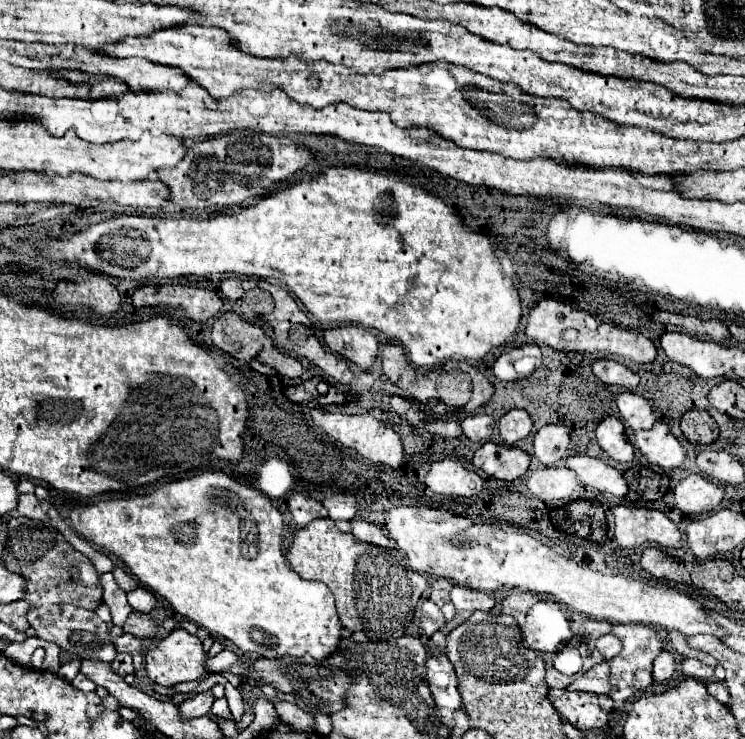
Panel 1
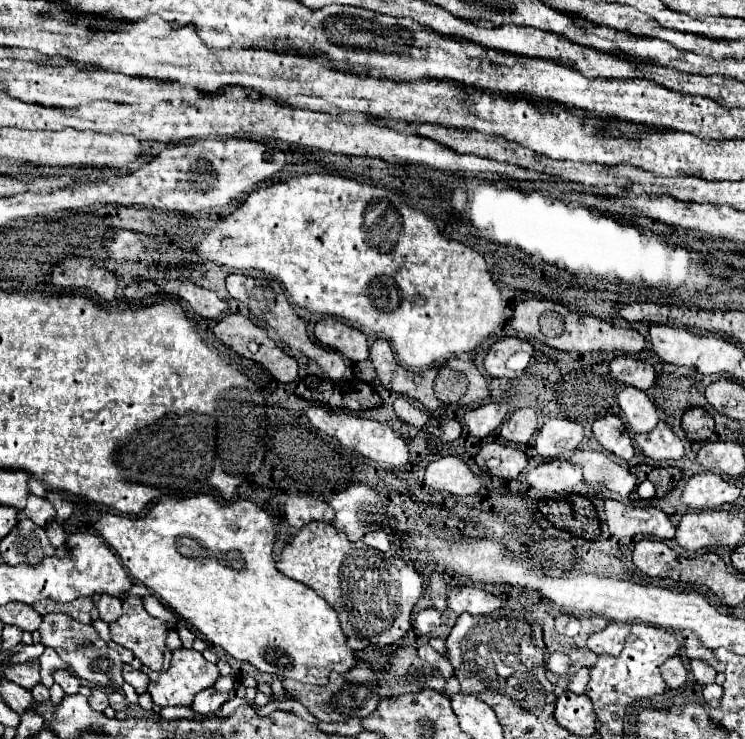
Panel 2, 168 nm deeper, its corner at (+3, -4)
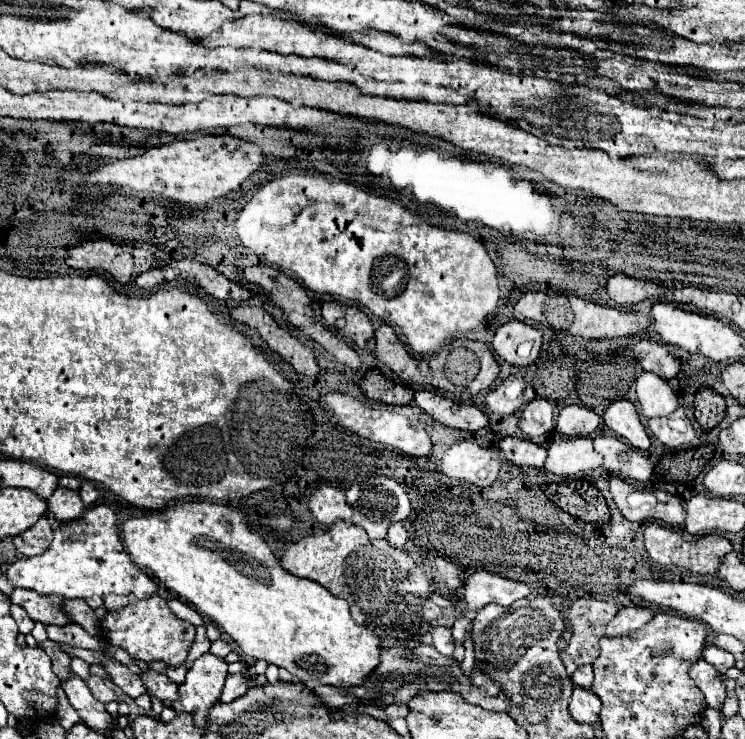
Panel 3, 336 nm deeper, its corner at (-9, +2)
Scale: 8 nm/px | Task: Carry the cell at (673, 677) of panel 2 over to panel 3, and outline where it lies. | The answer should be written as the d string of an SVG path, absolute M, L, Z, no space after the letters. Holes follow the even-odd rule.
M700 659L692 665L690 677L694 679L696 687L704 693L708 707L722 709L722 703L726 699L726 687L724 687L724 677L716 671L716 667L712 667L704 659Z

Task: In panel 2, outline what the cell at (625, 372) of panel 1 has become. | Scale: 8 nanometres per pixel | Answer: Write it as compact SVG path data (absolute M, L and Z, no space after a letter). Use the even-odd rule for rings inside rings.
M618 357L610 363L610 375L624 385L648 389L654 381L654 367L650 363L636 361L630 357Z

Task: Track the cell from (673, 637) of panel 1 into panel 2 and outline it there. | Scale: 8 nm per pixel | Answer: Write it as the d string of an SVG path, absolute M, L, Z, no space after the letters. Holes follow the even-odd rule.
M684 631L682 635L684 635L684 639L682 639L682 655L684 655L686 659L690 659L690 661L692 661L692 659L700 659L700 661L706 661L708 665L712 665L716 671L724 671L724 663L720 663L720 661L714 659L712 649L702 647L702 645L698 643L698 639L696 639L692 633L688 633L688 631Z

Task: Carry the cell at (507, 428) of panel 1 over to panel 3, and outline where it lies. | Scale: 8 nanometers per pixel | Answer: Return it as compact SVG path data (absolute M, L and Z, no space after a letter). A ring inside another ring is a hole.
M532 399L520 413L520 429L528 437L546 435L554 427L554 411L546 399Z

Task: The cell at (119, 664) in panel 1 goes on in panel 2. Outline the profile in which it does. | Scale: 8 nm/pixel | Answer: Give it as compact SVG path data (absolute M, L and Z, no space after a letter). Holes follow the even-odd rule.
M124 665L122 671L124 671L124 681L130 683L136 689L136 693L144 693L146 691L148 677L142 671L136 671L132 665Z

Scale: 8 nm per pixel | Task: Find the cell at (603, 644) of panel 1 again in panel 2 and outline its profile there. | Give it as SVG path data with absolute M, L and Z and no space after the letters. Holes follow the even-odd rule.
M608 623L608 627L600 633L594 633L588 639L588 649L594 653L608 653L608 655L620 655L624 647L624 639L630 633L630 623Z

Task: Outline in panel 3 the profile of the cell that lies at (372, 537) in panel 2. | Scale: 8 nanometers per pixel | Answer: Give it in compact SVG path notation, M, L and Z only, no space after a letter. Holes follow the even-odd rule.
M392 523L392 527L388 529L388 537L386 539L388 539L388 543L392 547L402 549L404 543L406 543L406 539L408 539L408 533L406 533L406 529L404 529L402 523Z

